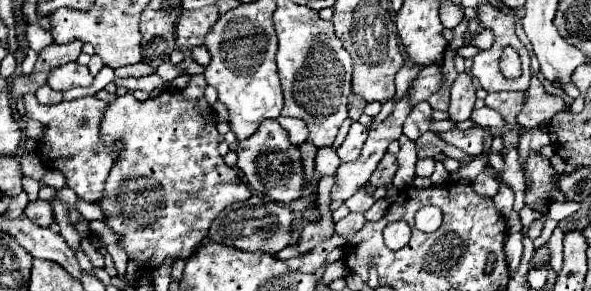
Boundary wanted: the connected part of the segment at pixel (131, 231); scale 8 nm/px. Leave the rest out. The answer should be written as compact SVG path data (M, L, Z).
M204 74L190 76L190 82L184 90L162 90L160 96L150 98L146 102L136 100L132 94L116 98L116 102L108 104L104 122L102 122L102 136L104 144L118 144L120 156L108 176L106 182L118 182L118 198L104 198L100 202L102 210L106 212L106 224L122 236L120 244L128 252L130 258L138 262L140 268L146 266L148 270L156 270L162 260L168 256L188 258L202 238L206 238L210 222L230 204L244 202L252 194L246 184L238 178L234 168L228 168L218 154L218 130L216 118L204 98L206 80Z

